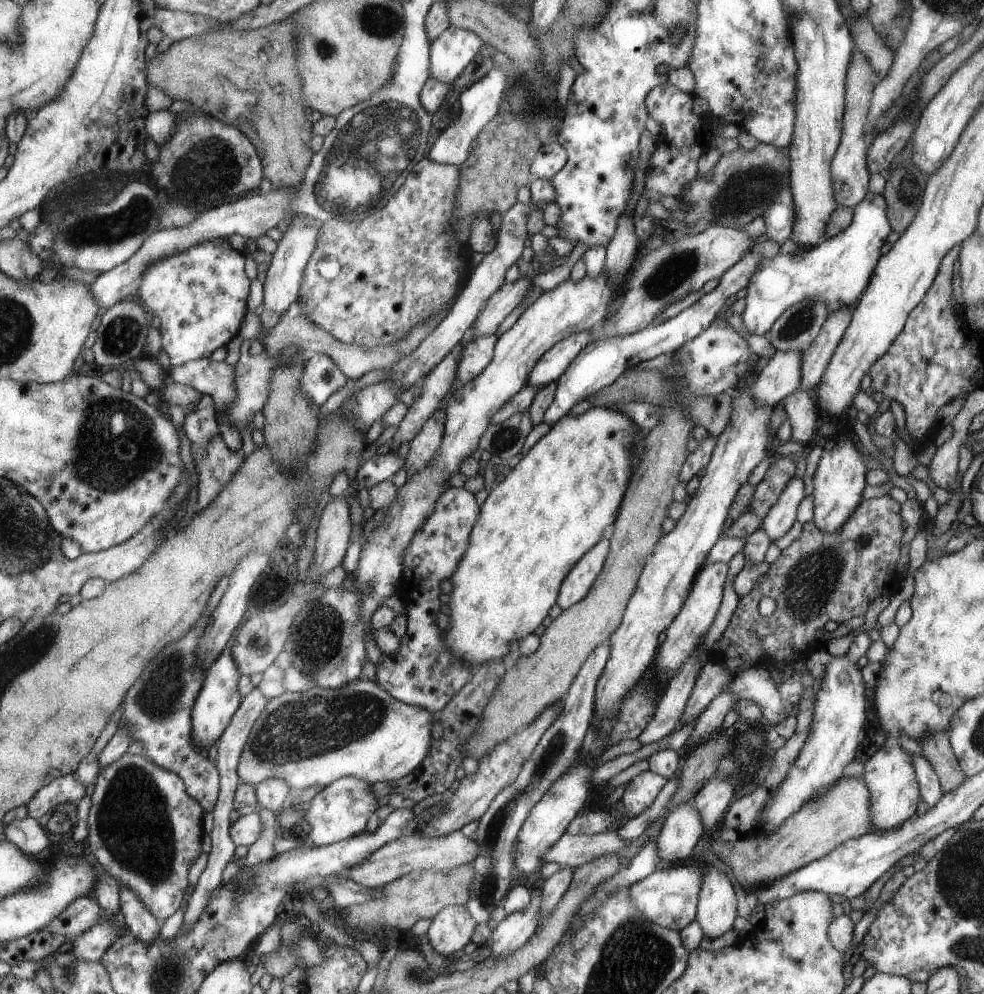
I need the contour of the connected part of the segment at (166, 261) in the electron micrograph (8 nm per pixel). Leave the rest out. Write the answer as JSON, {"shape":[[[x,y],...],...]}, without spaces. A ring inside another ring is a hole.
{"shape":[[[227,238],[209,239],[193,245],[182,253],[154,261],[143,273],[138,295],[145,308],[160,320],[157,332],[160,334],[161,349],[169,358],[171,367],[203,357],[209,358],[213,350],[227,345],[242,324],[247,302],[249,282],[243,273],[244,255],[233,249]]]}

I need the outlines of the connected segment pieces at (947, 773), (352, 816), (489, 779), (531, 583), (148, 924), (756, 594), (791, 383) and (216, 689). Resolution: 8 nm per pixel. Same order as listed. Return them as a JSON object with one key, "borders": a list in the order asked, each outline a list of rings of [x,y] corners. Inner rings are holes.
{"borders":[[[[947,732],[928,733],[916,742],[927,762],[933,767],[944,793],[955,790],[967,778],[958,765]]],[[[354,776],[341,777],[330,782],[325,789],[315,794],[310,800],[304,819],[311,829],[307,834],[298,834],[301,845],[296,849],[324,847],[362,833],[369,816],[377,810],[375,795],[371,790],[371,784]]],[[[562,699],[548,704],[533,718],[529,724],[522,726],[510,737],[498,742],[487,754],[484,754],[479,760],[477,769],[474,772],[463,775],[460,779],[455,777],[451,786],[442,793],[425,797],[417,804],[417,812],[430,807],[433,804],[442,803],[447,808],[447,813],[431,820],[430,823],[421,826],[417,836],[421,837],[440,837],[455,831],[459,831],[462,826],[473,820],[479,820],[484,810],[489,806],[493,797],[509,783],[515,780],[524,760],[531,756],[531,751],[535,748],[537,741],[541,738],[543,732],[554,721],[554,718],[560,713]]],[[[611,406],[607,407],[589,407],[585,412],[569,416],[563,415],[557,422],[550,425],[549,430],[526,452],[524,456],[509,471],[509,474],[503,478],[503,481],[495,483],[483,502],[481,510],[478,512],[478,520],[470,532],[469,544],[466,551],[462,554],[461,563],[457,570],[451,575],[451,628],[447,630],[445,638],[446,646],[452,655],[459,656],[461,660],[469,662],[471,666],[477,666],[481,662],[487,662],[491,658],[501,658],[507,650],[511,640],[517,640],[521,636],[527,636],[529,632],[535,630],[535,626],[541,624],[541,620],[547,616],[547,610],[556,603],[557,590],[559,590],[561,581],[569,574],[573,565],[593,547],[593,544],[601,538],[603,530],[614,524],[618,508],[621,507],[622,496],[630,479],[629,472],[633,466],[629,466],[629,446],[636,432],[636,424],[621,411],[616,411]]],[[[122,886],[120,890],[121,917],[126,932],[130,932],[140,943],[148,945],[156,939],[161,924],[145,908],[142,900],[131,890],[131,887]]],[[[888,494],[864,499],[856,506],[849,520],[831,534],[821,532],[811,521],[803,523],[799,537],[780,550],[766,573],[762,574],[761,580],[748,594],[738,598],[725,630],[718,637],[717,649],[710,656],[730,673],[761,664],[766,668],[770,666],[782,668],[784,665],[793,666],[797,661],[803,662],[809,653],[817,650],[809,650],[809,632],[815,632],[815,628],[823,629],[825,622],[838,623],[853,616],[863,615],[867,606],[877,596],[890,597],[898,591],[900,586],[893,584],[899,548],[901,548],[899,504]],[[763,596],[769,596],[776,601],[776,609],[769,616],[761,616],[757,611],[757,603]]],[[[801,350],[777,351],[759,368],[750,386],[756,405],[775,405],[800,385]]],[[[222,654],[213,661],[213,664],[206,670],[202,690],[198,692],[192,712],[191,738],[197,749],[208,750],[210,746],[218,742],[223,731],[229,726],[234,712],[238,710],[238,704],[242,702],[241,696],[237,693],[237,680],[241,676],[234,658],[228,654]]]]}

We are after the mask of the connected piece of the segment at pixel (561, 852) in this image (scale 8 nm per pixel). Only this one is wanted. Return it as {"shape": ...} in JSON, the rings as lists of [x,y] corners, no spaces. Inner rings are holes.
{"shape":[[[615,831],[594,835],[563,834],[543,856],[542,863],[555,862],[558,866],[570,866],[572,869],[592,861],[603,853],[622,851],[628,841],[620,839]]]}

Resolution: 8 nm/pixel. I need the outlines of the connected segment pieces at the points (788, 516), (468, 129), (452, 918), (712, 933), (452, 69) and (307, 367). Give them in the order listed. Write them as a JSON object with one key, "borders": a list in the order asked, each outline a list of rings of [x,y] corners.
{"borders":[[[[797,475],[791,477],[760,522],[760,526],[770,538],[770,543],[791,528],[795,522],[797,505],[804,497],[802,479]]],[[[499,67],[489,70],[489,74],[485,78],[481,78],[479,82],[472,84],[461,96],[459,96],[459,104],[461,110],[458,117],[449,124],[443,132],[438,134],[437,139],[433,142],[428,159],[442,165],[461,164],[467,156],[469,150],[469,142],[479,134],[479,130],[485,126],[485,122],[491,120],[491,116],[497,114],[497,106],[501,102],[501,90],[505,86],[505,76],[499,70]]],[[[449,905],[431,919],[425,936],[429,946],[446,957],[469,942],[476,926],[474,917],[463,905]]],[[[705,864],[694,919],[709,939],[725,934],[735,920],[735,892],[727,876]]],[[[449,25],[430,42],[429,76],[448,85],[475,58],[482,39],[474,32]]],[[[313,353],[304,362],[299,384],[303,394],[319,407],[339,386],[345,385],[345,381],[346,376],[330,356]]]]}

